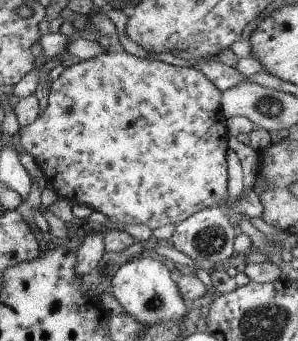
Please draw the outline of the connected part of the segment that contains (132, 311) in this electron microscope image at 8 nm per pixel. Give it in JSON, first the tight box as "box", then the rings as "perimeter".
{"box":[109,254,187,325],"perimeter":[[[147,254],[125,261],[112,276],[109,292],[122,307],[123,313],[144,325],[158,325],[166,321],[178,321],[185,317],[187,309],[178,295],[176,283],[170,279],[168,268]]]}

